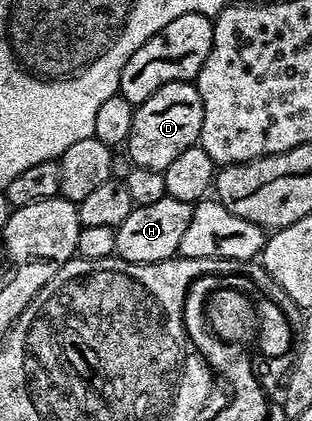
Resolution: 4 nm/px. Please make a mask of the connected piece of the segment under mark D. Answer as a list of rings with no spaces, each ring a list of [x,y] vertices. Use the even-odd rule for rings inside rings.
[[[195,82],[167,83],[162,85],[145,103],[139,104],[134,113],[134,125],[130,133],[126,150],[137,167],[163,172],[170,161],[175,161],[182,149],[193,146],[200,138],[202,129],[202,97]]]

